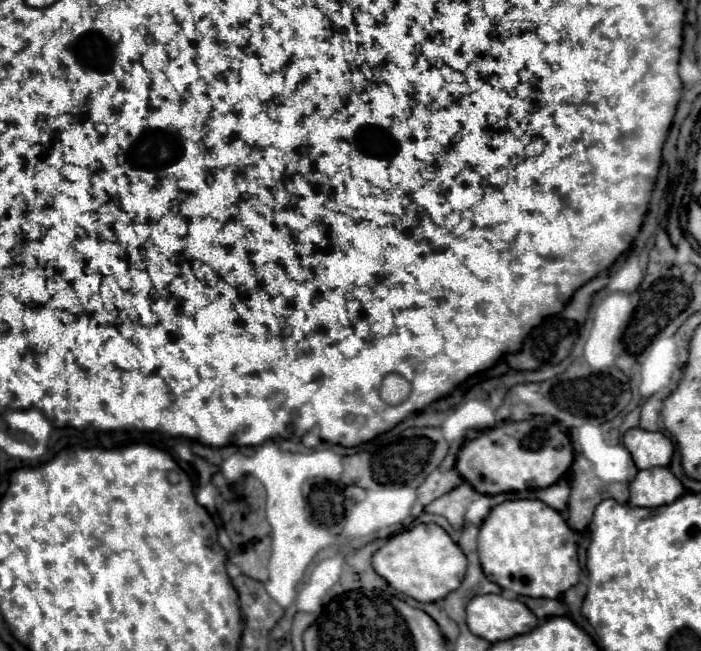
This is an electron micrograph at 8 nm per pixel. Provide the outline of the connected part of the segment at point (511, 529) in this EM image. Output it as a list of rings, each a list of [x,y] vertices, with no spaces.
[[[507,500],[495,506],[479,530],[479,558],[485,576],[499,584],[503,590],[511,590],[517,596],[531,598],[559,598],[571,586],[579,582],[579,560],[573,530],[561,518],[557,510],[541,500]]]

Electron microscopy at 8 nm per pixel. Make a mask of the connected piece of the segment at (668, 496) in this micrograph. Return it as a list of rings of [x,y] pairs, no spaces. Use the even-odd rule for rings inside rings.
[[[651,468],[641,470],[629,484],[631,506],[657,508],[659,504],[675,502],[683,492],[683,484],[673,476],[669,468]]]

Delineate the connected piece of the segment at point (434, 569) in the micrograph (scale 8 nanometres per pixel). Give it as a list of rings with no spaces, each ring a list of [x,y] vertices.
[[[429,522],[391,536],[387,544],[373,554],[373,568],[397,592],[417,602],[437,602],[457,590],[467,570],[467,558],[441,526]]]

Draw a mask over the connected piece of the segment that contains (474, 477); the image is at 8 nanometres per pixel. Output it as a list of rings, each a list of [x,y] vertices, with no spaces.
[[[531,418],[523,422],[505,422],[477,438],[465,442],[457,456],[455,470],[481,494],[501,494],[511,490],[547,488],[555,484],[573,464],[569,436],[553,422]]]

